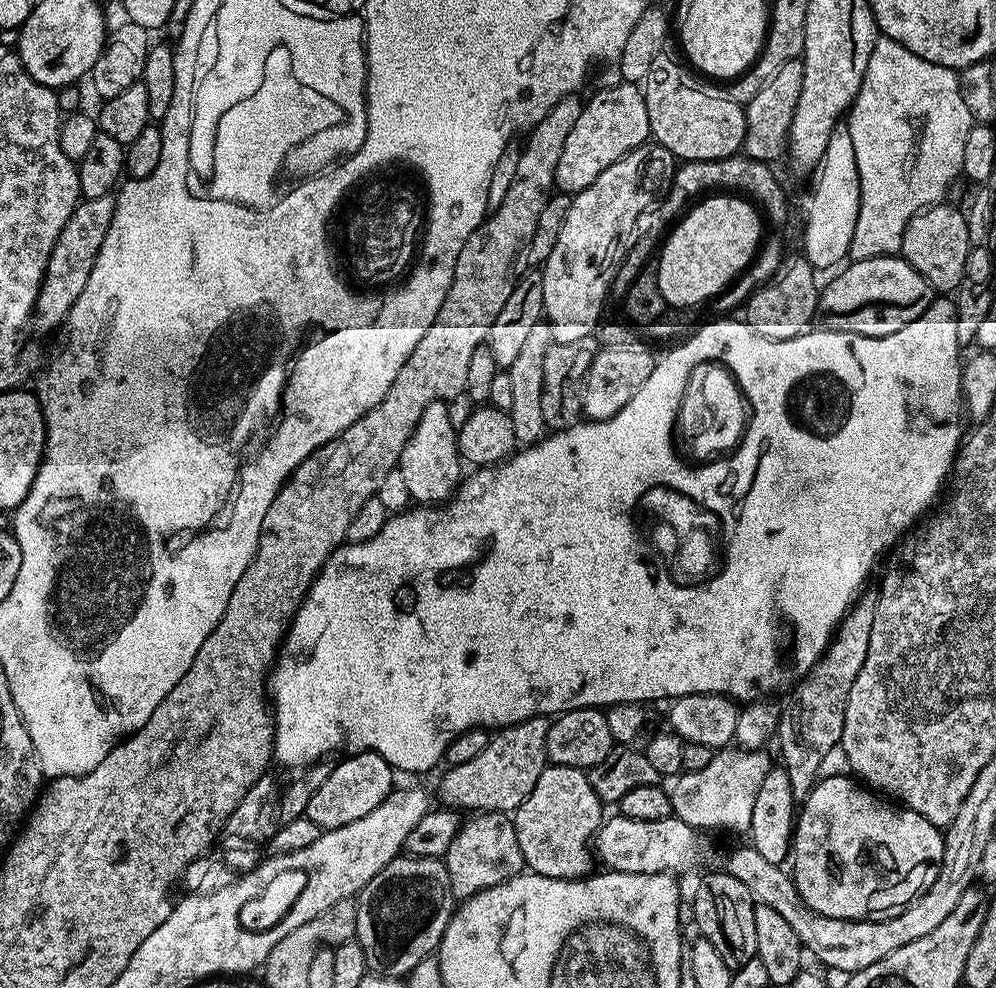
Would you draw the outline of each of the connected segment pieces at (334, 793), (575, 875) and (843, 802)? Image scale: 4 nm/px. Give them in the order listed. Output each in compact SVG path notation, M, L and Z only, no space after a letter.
M376 752L348 754L344 761L333 767L332 773L309 798L306 816L321 830L329 830L356 822L370 814L393 791L394 769Z
M549 763L542 770L534 790L521 802L514 813L514 823L518 834L518 846L522 846L522 858L531 871L540 876L549 876L559 880L578 880L593 871L593 844L600 825L606 816L605 805L601 803L594 786L589 780L589 773L583 768L571 768L561 764Z
M851 775L826 776L802 801L794 824L791 851L794 853L794 860L796 856L796 889L807 904L815 907L818 914L843 920L876 918L911 904L938 878L944 857L941 829L926 822L922 814L881 798Z

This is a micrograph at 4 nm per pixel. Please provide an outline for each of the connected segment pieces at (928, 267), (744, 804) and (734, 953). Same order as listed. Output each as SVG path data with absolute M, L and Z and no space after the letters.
M944 202L933 204L910 218L902 234L899 251L902 259L914 266L914 270L918 270L918 274L922 274L922 278L926 278L926 282L940 294L958 289L963 282L968 252L973 248L967 215L956 208L947 208L946 205Z
M729 746L717 751L702 769L685 771L675 777L673 784L676 785L670 788L672 815L697 830L725 828L728 832L747 833L750 817L754 815L754 798L758 798L758 786L762 786L762 778L766 778L770 767L766 753Z
M717 870L704 880L705 896L696 900L696 924L700 927L699 935L722 954L722 962L730 969L737 970L746 962L757 957L758 934L754 934L754 910L757 901L752 899L750 890L738 882L729 872Z

